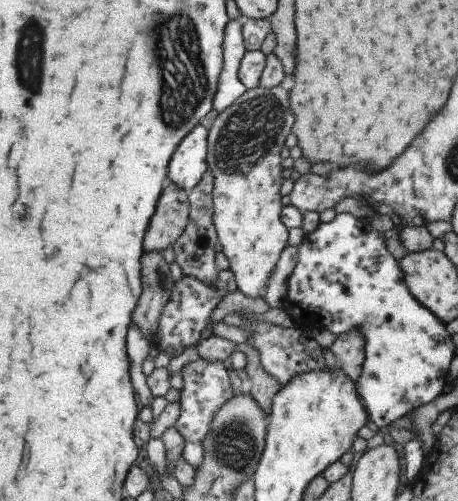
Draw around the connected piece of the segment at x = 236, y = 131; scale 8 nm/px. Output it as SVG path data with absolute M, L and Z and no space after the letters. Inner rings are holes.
M260 85L255 89L248 89L232 106L229 106L226 110L223 110L217 116L215 123L209 129L209 147L208 147L208 164L209 169L214 173L215 176L215 187L213 190L213 201L215 204L215 215L214 224L217 228L217 233L219 234L219 240L221 245L221 250L223 254L228 258L230 268L234 271L237 278L238 290L244 291L249 297L256 298L260 297L262 290L268 288L271 276L273 275L274 267L277 266L280 260L281 254L284 252L286 246L288 246L288 227L283 221L283 208L284 202L282 202L282 148L286 144L286 138L292 134L292 126L296 122L296 116L292 112L292 106L290 106L290 92L282 86L276 86L276 88L268 88Z

